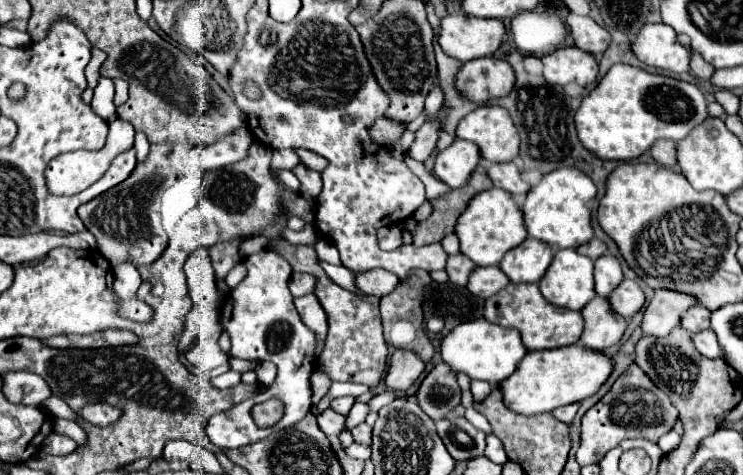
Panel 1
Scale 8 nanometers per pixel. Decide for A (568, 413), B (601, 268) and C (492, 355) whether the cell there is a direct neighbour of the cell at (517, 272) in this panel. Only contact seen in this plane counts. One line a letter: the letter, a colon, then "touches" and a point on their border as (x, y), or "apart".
A: apart
B: apart
C: apart

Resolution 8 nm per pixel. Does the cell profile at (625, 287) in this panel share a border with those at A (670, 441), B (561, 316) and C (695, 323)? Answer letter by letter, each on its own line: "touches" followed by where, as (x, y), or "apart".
A: apart
B: apart
C: apart

